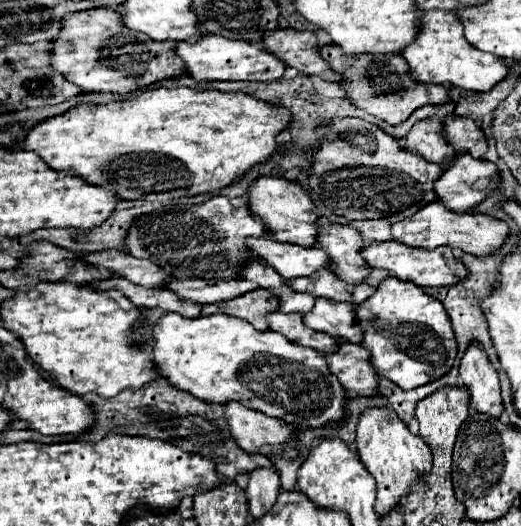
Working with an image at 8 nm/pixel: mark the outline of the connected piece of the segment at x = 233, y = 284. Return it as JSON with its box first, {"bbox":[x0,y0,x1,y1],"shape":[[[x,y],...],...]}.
{"bbox":[167,279,259,303],"shape":[[[177,279],[167,285],[173,293],[177,293],[185,301],[195,303],[221,303],[229,301],[233,297],[241,297],[241,293],[249,293],[257,289],[259,285],[253,285],[253,281],[245,279]]]}

